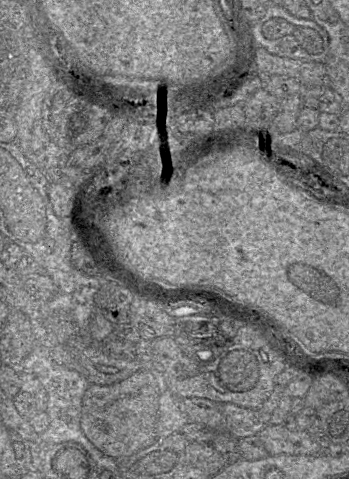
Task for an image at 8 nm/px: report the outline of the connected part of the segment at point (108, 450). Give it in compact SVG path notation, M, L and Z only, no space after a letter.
M146 366L129 378L112 385L91 384L82 400L81 428L102 453L119 459L130 456L156 441L156 422L161 374Z

